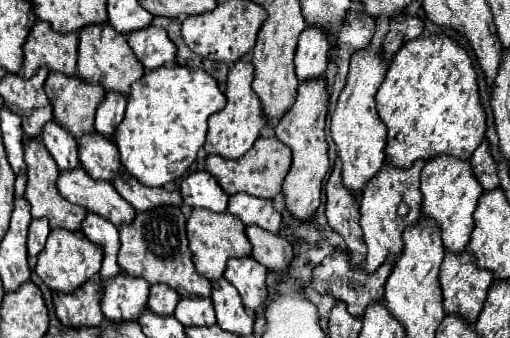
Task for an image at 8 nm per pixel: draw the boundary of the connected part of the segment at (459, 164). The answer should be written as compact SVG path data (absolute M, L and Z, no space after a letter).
M436 156L430 158L420 176L420 192L422 192L422 212L432 216L440 230L446 250L462 252L468 246L472 228L474 228L474 210L478 206L478 198L482 196L484 188L472 172L472 164L468 160L456 156Z

